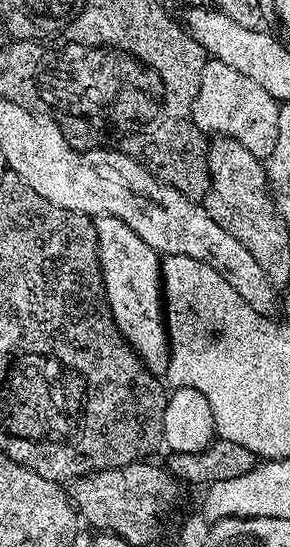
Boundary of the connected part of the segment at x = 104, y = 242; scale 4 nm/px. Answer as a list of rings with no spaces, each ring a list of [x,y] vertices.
[[[98,215],[95,222],[101,276],[115,325],[121,329],[122,337],[132,345],[137,356],[145,360],[147,370],[158,377],[164,376],[169,364],[170,346],[158,253],[113,215]]]

